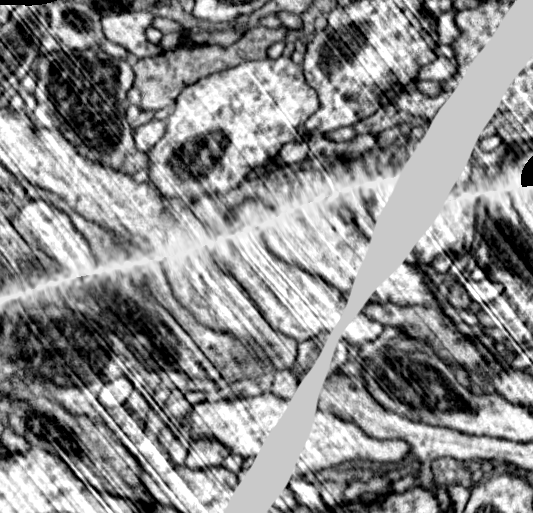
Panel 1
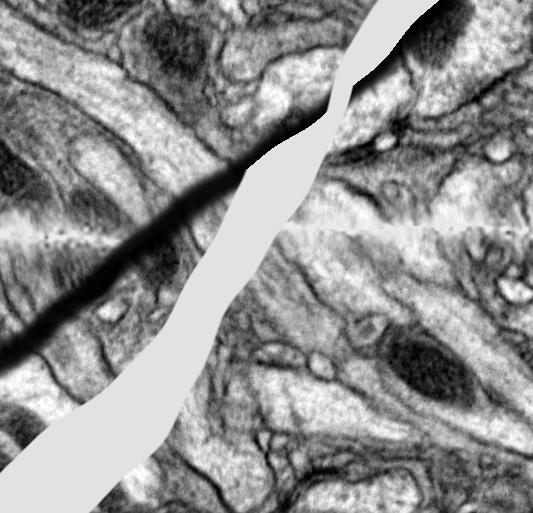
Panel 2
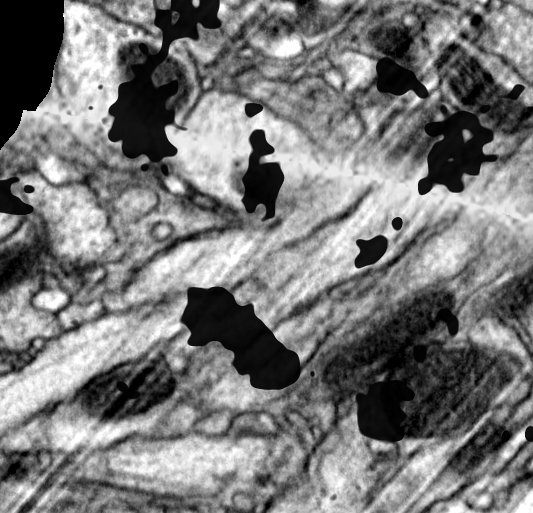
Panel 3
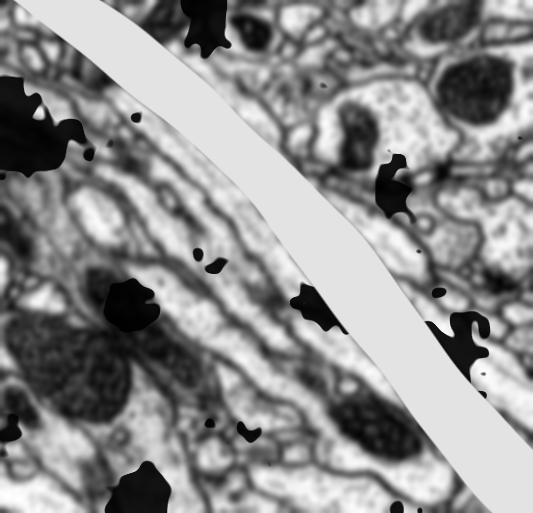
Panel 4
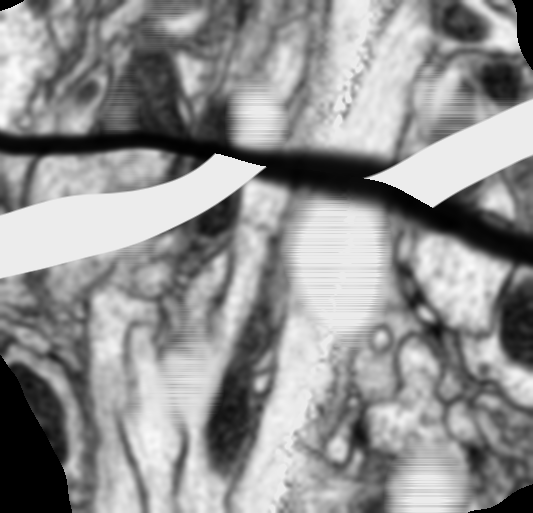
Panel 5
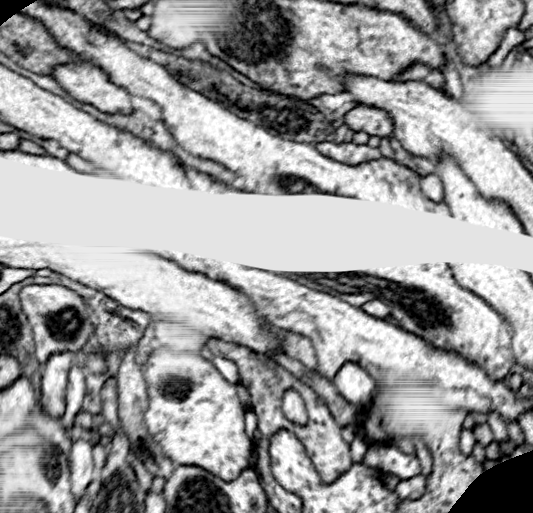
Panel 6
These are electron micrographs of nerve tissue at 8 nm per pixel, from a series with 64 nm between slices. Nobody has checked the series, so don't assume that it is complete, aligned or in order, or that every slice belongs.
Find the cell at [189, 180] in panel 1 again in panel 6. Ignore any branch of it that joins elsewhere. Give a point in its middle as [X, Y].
[198, 414]

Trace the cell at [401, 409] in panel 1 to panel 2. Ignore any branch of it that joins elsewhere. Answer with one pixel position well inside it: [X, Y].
[425, 374]

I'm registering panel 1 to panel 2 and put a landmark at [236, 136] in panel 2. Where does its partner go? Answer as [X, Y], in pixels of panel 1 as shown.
[153, 159]

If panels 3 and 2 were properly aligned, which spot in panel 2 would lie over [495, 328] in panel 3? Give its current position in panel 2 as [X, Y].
[23, 212]

